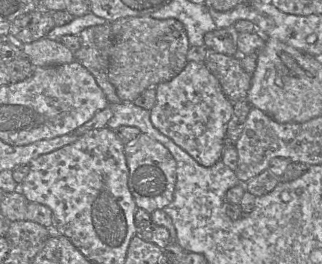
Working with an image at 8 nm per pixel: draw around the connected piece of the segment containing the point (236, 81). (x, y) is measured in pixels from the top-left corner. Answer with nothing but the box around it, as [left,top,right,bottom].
[204,51,252,103]

